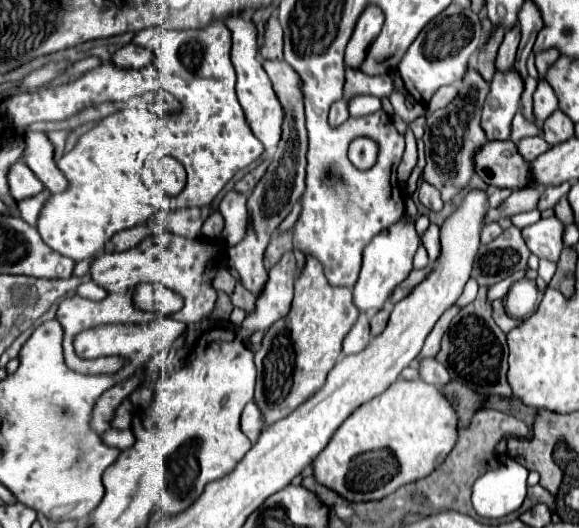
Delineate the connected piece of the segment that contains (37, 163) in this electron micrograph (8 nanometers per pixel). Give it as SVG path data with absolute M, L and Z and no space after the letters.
M16 129L24 131L24 153L22 161L32 169L32 173L44 183L46 189L58 193L58 189L66 189L66 177L56 167L54 161L54 147L46 139L46 133L34 133L32 129Z

